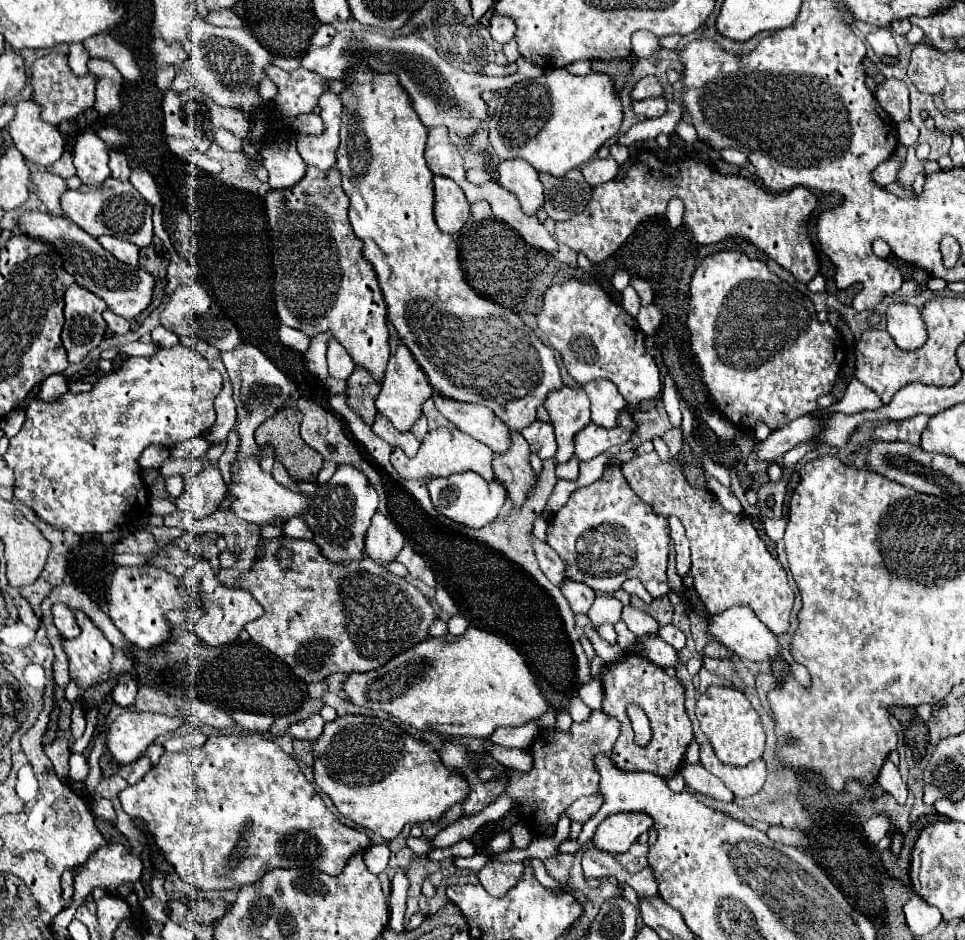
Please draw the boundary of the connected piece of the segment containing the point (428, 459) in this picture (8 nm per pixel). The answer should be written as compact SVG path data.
M456 426L438 428L434 432L428 432L414 458L408 458L400 448L394 450L392 466L402 478L428 478L428 480L430 478L448 478L450 474L472 470L472 472L478 472L486 480L494 480L492 450L488 446L482 446L482 442L474 440L472 436L460 432Z

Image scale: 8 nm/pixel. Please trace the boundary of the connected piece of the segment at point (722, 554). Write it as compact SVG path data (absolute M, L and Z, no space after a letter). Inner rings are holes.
M652 450L648 454L642 454L630 462L624 462L622 466L622 474L626 478L626 482L630 484L630 488L644 500L650 502L652 508L662 514L662 516L678 516L680 522L686 528L686 536L690 540L690 550L692 550L692 568L690 568L690 576L694 578L694 588L698 592L698 596L702 598L702 602L706 604L710 614L720 614L722 610L730 608L730 606L750 606L754 610L754 614L774 632L776 635L786 633L788 630L788 618L790 618L790 610L794 604L794 592L788 586L788 578L786 578L786 570L782 568L780 560L774 558L764 540L758 536L756 528L752 526L752 520L744 514L730 514L722 508L722 504L716 500L716 496L708 490L698 490L694 486L688 484L686 476L682 474L682 466L676 458L670 458L668 462L662 462L658 458L658 454Z

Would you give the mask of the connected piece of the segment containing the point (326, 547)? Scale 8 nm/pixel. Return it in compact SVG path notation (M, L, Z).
M338 466L328 484L320 486L304 514L304 522L314 534L314 544L320 548L320 554L336 564L346 564L362 560L364 556L364 538L370 526L370 520L378 508L378 494L368 484L366 476L354 466Z

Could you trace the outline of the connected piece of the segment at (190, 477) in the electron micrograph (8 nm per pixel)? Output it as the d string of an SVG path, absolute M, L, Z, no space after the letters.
M206 466L206 470L200 470L198 474L186 474L184 480L184 492L172 502L176 502L180 510L196 520L212 514L218 502L222 502L226 496L226 482L216 466Z

